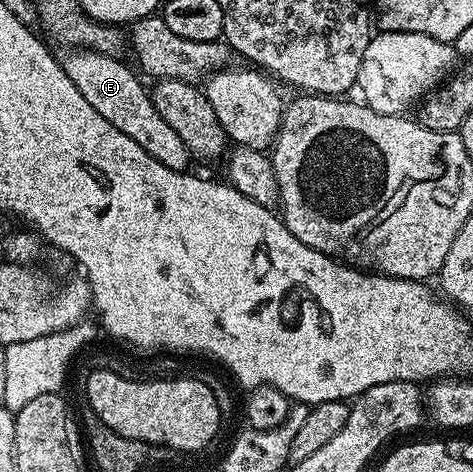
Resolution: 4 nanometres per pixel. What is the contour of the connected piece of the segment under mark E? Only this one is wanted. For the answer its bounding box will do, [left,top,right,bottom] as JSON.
[58,48,192,171]

